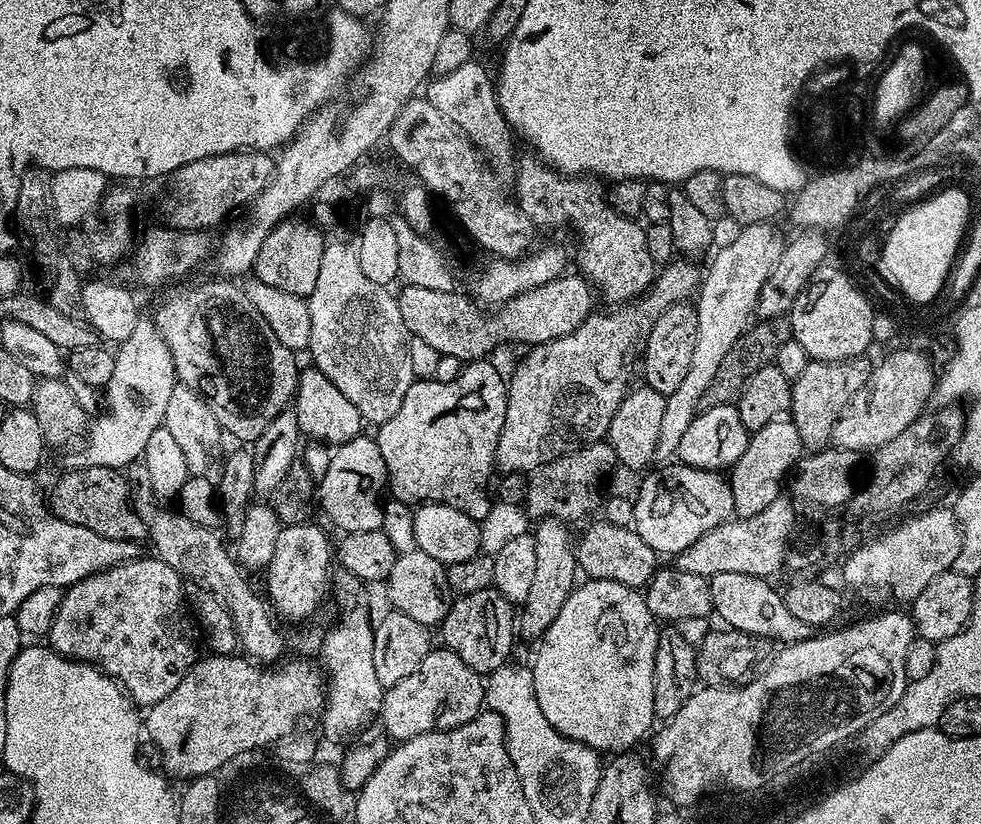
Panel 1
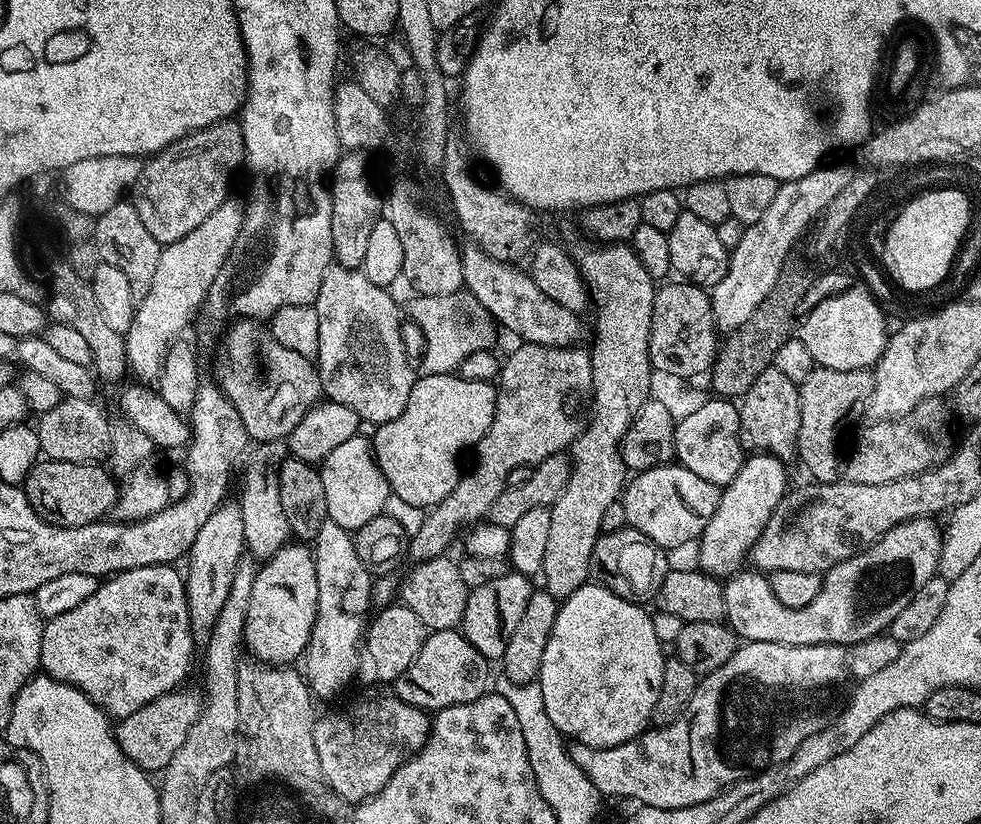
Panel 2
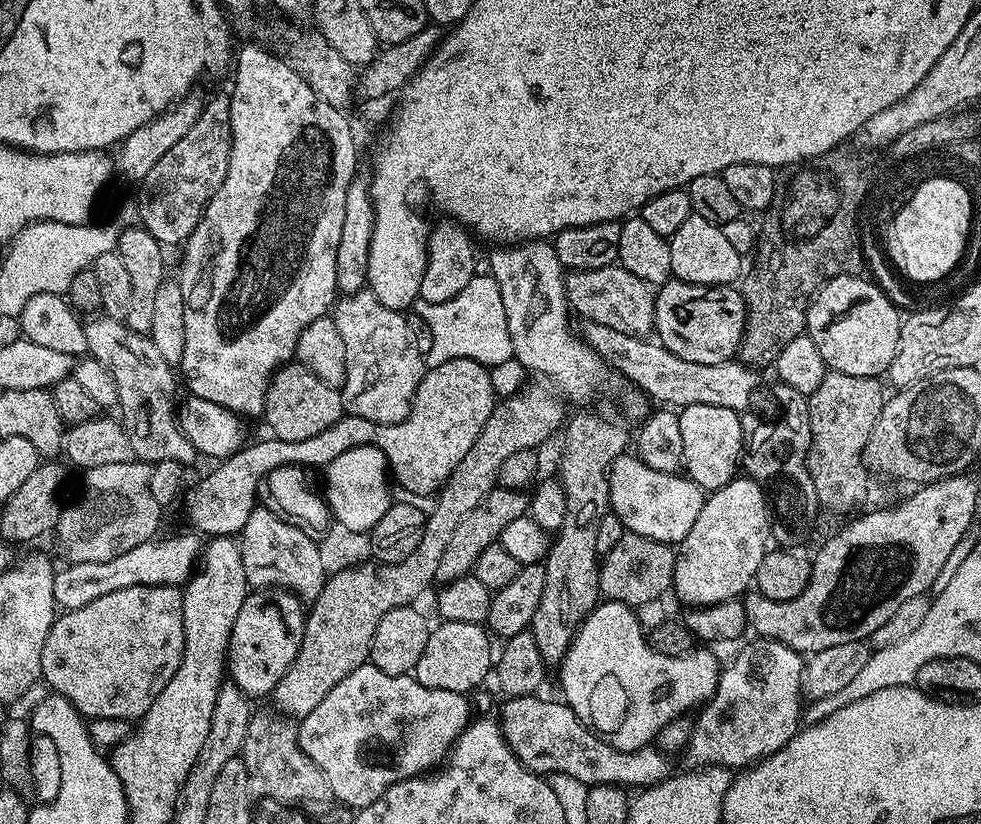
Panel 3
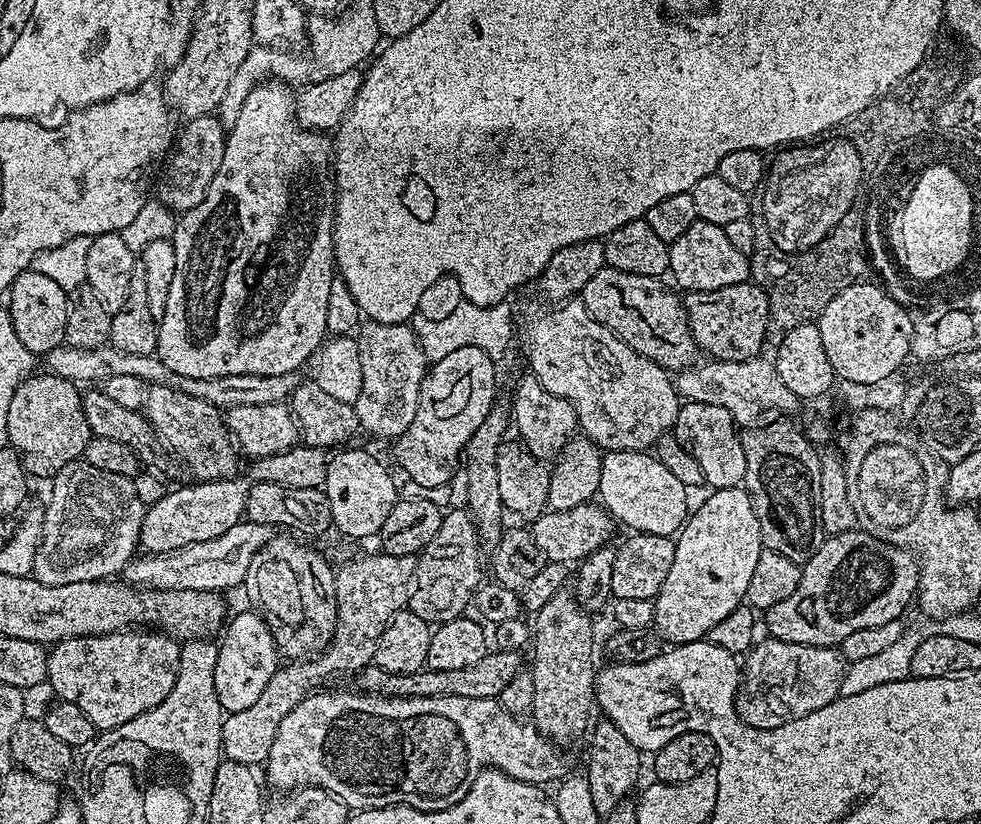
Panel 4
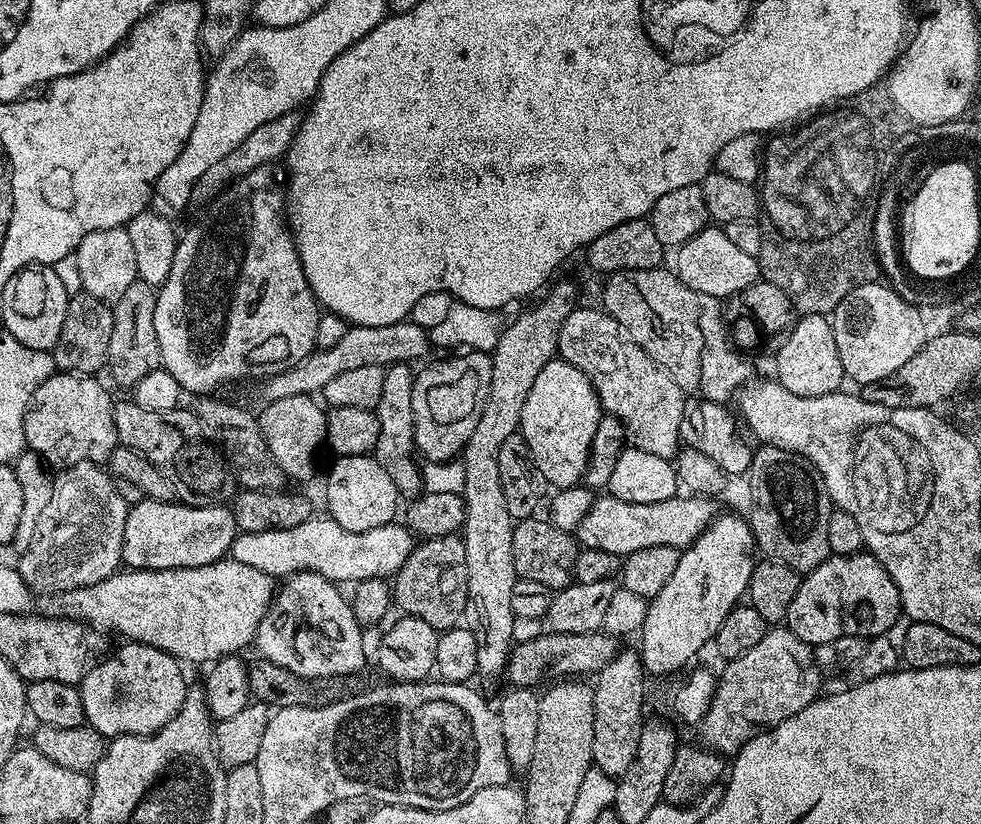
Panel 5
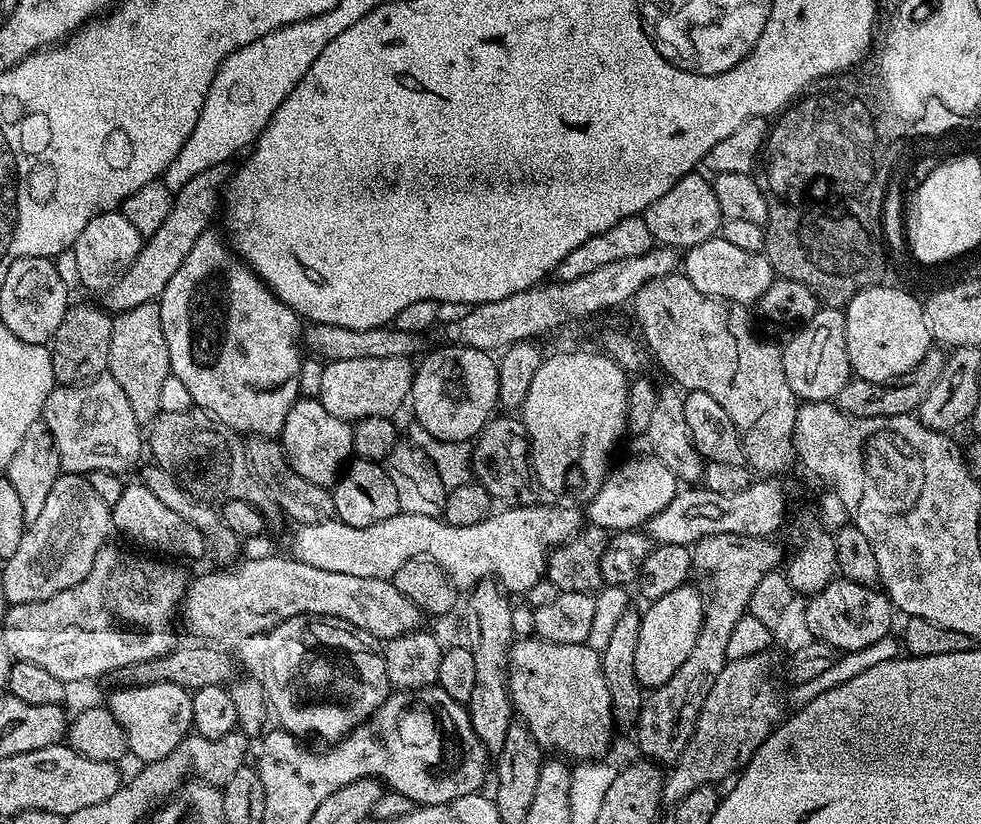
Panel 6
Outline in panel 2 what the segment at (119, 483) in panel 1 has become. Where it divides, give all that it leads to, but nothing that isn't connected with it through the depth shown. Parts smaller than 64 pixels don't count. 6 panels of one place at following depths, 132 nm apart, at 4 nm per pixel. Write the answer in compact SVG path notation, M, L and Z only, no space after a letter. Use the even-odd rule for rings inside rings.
M41 459L30 470L22 485L30 506L48 524L59 528L77 528L103 521L116 506L118 484L107 467Z

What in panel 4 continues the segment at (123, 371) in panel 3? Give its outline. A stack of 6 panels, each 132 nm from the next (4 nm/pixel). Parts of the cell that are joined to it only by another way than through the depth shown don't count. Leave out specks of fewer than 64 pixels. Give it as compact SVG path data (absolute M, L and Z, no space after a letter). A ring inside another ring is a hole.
M153 384L145 391L142 411L152 425L153 433L159 439L161 436L188 463L197 481L230 480L239 473L236 471L240 468L241 457L224 423L221 409L206 403L202 398L179 392L177 388Z

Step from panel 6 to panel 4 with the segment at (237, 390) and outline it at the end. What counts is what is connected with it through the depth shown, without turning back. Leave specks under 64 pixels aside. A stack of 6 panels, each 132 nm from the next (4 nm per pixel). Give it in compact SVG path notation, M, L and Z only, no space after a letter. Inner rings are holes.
M261 82L256 85L250 94L246 94L246 102L242 102L242 110L238 118L233 122L226 132L227 140L225 142L225 153L222 154L222 164L218 166L217 173L214 174L213 181L210 182L206 196L198 206L194 206L188 212L183 213L177 219L176 232L172 236L171 242L174 246L174 282L170 282L170 295L166 298L166 310L158 317L158 342L156 343L155 355L174 374L185 376L186 378L214 378L215 376L229 376L230 374L266 374L267 376L277 376L287 372L296 372L304 363L311 361L320 351L320 345L326 339L326 298L330 294L330 286L334 279L334 249L332 246L332 227L336 224L336 182L334 179L334 144L325 133L310 132L307 128L301 126L296 120L296 102L294 92L289 85L283 82Z

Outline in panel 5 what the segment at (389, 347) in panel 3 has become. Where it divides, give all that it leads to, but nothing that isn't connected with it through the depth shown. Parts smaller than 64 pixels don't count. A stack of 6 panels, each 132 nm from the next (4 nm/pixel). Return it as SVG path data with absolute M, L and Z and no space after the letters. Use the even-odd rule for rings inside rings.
M390 364L384 369L384 381L382 382L382 394L375 406L376 417L380 433L374 453L377 462L390 474L394 486L400 492L401 497L415 498L421 495L420 482L421 465L416 464L416 439L414 438L414 414L412 413L412 399L414 390L412 382L414 372L408 364Z

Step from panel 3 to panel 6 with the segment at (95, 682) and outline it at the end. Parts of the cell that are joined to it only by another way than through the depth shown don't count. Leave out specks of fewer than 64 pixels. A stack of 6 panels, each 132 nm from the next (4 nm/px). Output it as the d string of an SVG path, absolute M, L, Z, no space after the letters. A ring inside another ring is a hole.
M170 682L120 686L115 689L106 707L120 721L128 734L128 751L140 762L152 764L170 755L190 735L192 728L192 692Z

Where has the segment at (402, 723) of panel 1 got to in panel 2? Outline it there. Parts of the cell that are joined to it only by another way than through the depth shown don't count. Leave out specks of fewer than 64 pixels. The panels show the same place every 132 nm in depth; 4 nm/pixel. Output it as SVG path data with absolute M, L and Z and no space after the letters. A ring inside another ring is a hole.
M455 628L429 631L408 673L394 681L394 692L402 702L435 714L462 702L474 702L479 696L485 695L490 688L488 668L490 661L478 654L474 646L470 646L463 631Z

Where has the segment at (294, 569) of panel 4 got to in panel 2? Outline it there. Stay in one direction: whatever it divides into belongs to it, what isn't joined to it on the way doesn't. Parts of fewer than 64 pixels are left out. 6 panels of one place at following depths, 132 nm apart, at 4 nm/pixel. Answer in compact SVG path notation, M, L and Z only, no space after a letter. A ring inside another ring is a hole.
M266 440L259 445L256 453L251 453L252 461L248 464L248 469L244 472L244 494L238 498L240 509L242 510L242 530L244 531L244 542L247 551L251 553L257 561L270 560L272 556L278 554L285 544L289 543L292 536L292 527L286 522L286 514L282 510L282 498L278 498L278 474L280 473L280 463L289 459L287 443L284 440Z

